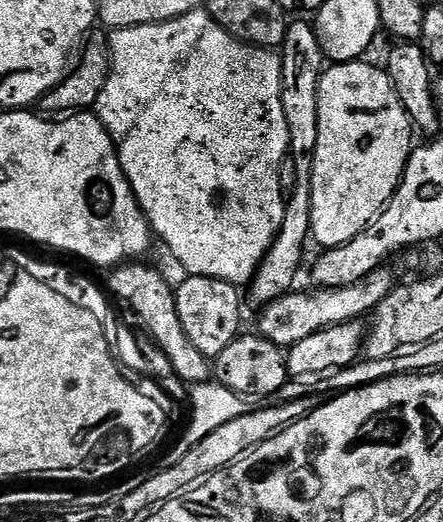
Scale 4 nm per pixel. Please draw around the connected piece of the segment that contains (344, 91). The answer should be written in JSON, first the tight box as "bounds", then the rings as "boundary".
{"bounds":[311,61,414,248],"boundary":[[[357,61],[351,63],[332,63],[320,76],[320,84],[317,89],[318,97],[318,141],[317,151],[314,153],[313,175],[312,175],[312,229],[311,238],[321,243],[321,248],[341,247],[343,243],[348,243],[354,237],[358,237],[358,233],[371,225],[376,216],[387,207],[388,202],[392,199],[392,195],[396,192],[396,187],[400,180],[404,178],[404,170],[408,164],[414,150],[414,142],[412,143],[412,133],[414,134],[414,126],[412,120],[408,118],[408,113],[402,105],[402,101],[398,97],[398,93],[394,89],[394,85],[390,81],[387,70],[375,67],[367,61]]]}

